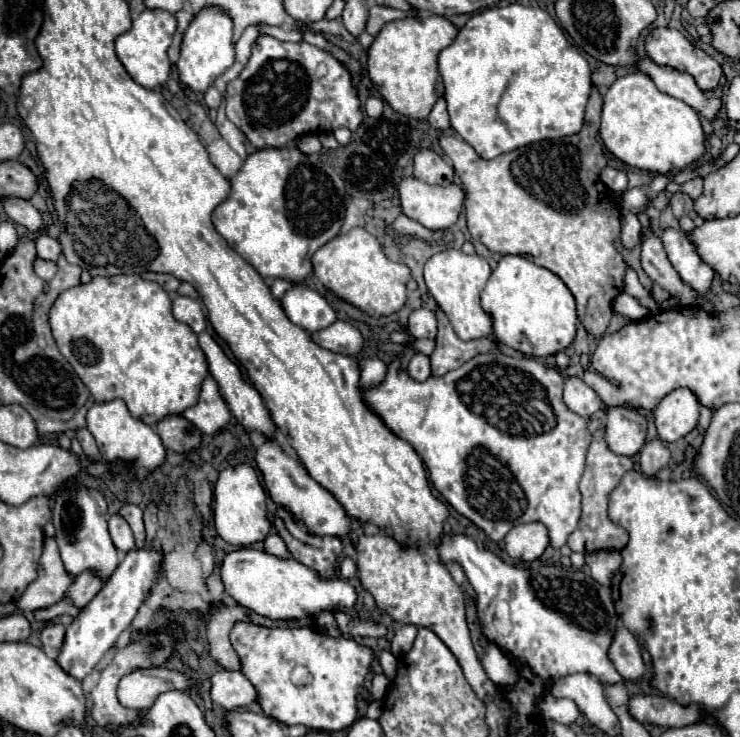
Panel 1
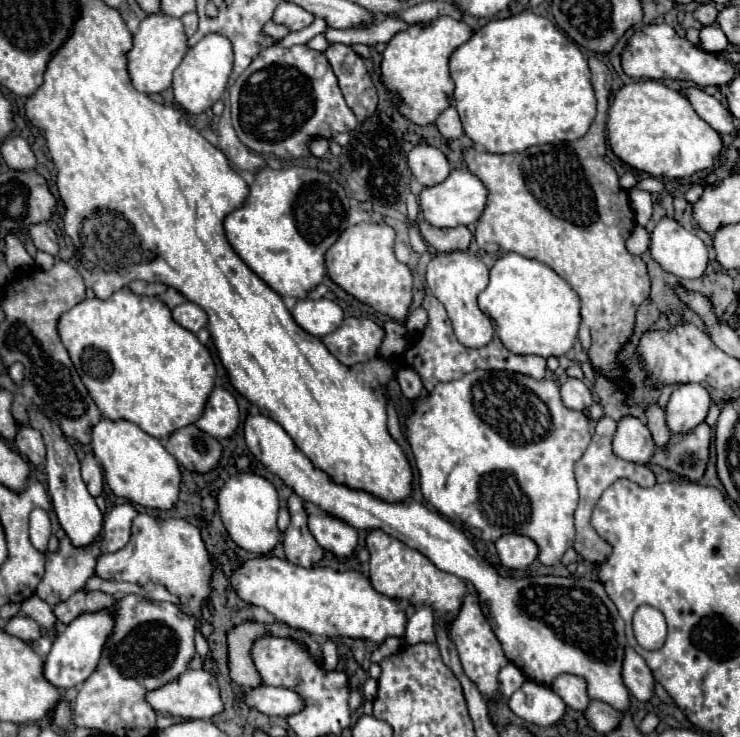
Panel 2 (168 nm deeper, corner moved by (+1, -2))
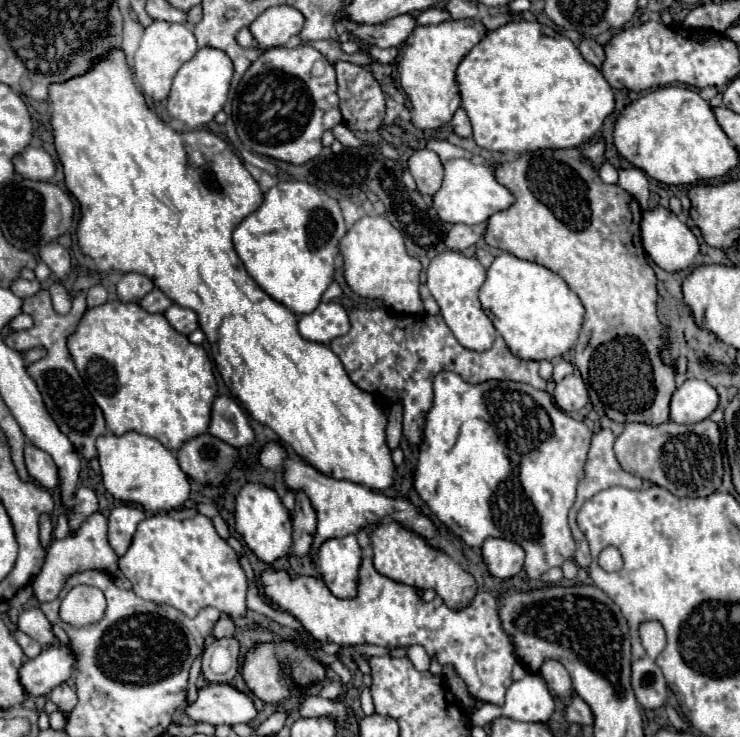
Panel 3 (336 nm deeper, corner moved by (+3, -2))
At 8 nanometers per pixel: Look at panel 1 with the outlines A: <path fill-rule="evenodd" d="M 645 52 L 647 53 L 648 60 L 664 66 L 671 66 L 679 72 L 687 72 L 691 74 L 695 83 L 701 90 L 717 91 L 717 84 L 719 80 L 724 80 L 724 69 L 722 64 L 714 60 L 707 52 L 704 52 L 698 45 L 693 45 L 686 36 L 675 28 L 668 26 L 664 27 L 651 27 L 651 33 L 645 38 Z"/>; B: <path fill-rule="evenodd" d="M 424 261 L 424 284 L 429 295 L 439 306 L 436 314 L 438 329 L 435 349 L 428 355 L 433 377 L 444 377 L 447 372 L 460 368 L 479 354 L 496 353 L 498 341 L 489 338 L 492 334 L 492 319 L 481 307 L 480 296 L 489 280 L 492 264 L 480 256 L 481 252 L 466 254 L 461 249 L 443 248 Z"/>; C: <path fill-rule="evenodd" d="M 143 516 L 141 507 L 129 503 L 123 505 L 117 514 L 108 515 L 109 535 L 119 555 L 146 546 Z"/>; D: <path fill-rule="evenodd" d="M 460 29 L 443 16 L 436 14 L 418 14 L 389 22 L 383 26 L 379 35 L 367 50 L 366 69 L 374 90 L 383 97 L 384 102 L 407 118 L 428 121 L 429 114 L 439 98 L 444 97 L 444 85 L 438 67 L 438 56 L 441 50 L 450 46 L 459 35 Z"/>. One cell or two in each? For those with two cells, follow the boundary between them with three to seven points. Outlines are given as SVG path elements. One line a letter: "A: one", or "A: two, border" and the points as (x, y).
A: one
B: two, border (438, 308), (448, 319), (454, 333), (463, 340), (488, 337)
C: two, border (118, 512), (130, 528), (136, 548)
D: one

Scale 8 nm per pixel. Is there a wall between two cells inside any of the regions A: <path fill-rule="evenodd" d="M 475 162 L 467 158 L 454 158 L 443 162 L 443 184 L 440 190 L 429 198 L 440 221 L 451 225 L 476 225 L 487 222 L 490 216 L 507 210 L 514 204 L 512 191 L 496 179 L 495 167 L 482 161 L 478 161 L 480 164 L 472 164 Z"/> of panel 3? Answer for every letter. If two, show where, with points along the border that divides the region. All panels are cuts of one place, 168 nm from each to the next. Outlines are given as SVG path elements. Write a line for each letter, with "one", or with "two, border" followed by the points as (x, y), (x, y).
A: one

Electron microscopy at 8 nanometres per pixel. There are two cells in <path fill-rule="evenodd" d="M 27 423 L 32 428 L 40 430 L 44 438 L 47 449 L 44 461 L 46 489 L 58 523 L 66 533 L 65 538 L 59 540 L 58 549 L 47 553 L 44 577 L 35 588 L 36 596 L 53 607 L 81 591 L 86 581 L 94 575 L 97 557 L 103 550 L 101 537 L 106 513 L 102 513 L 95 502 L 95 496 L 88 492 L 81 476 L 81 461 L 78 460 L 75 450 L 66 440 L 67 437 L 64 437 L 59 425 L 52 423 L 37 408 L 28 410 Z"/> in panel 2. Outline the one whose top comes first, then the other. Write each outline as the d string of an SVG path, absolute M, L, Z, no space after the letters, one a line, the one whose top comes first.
M37 408L28 410L27 423L32 428L40 430L44 438L47 449L47 457L44 461L47 476L46 489L59 525L64 529L66 536L75 548L93 547L93 544L102 537L106 513L102 513L95 502L95 496L88 492L86 483L81 476L81 461L78 460L75 450L66 440L67 437L64 437L59 425L52 423Z
M68 536L60 539L58 549L47 553L44 577L39 580L38 586L35 588L36 596L47 602L50 607L70 599L70 596L81 591L86 581L94 575L97 557L102 550L103 540L101 539L98 539L93 547L86 549L72 546Z

